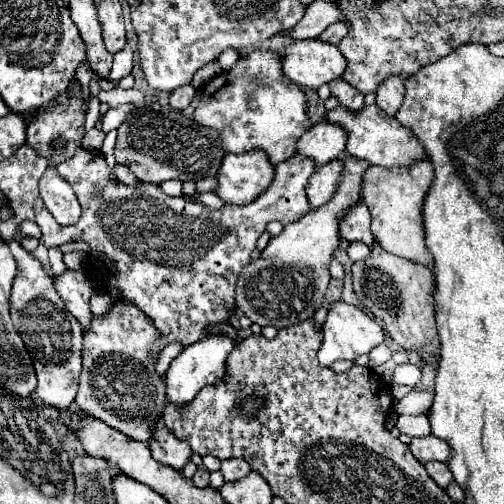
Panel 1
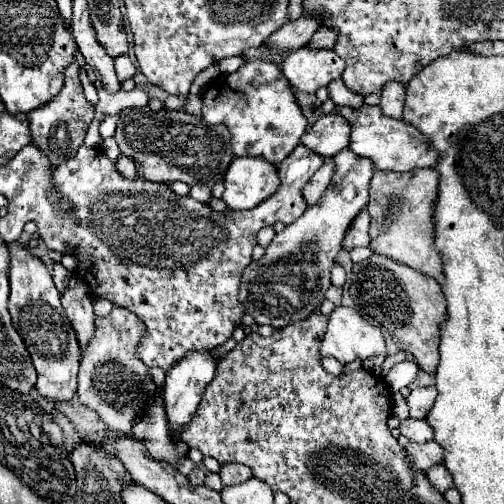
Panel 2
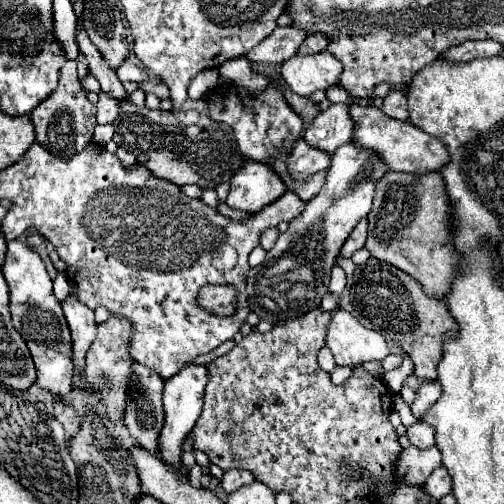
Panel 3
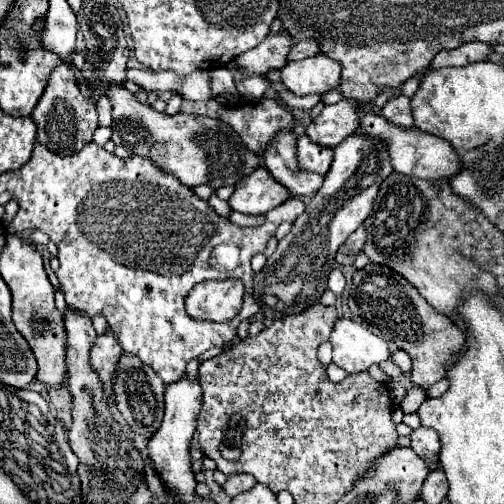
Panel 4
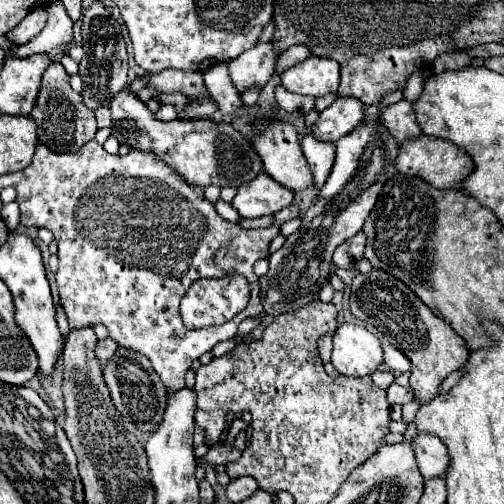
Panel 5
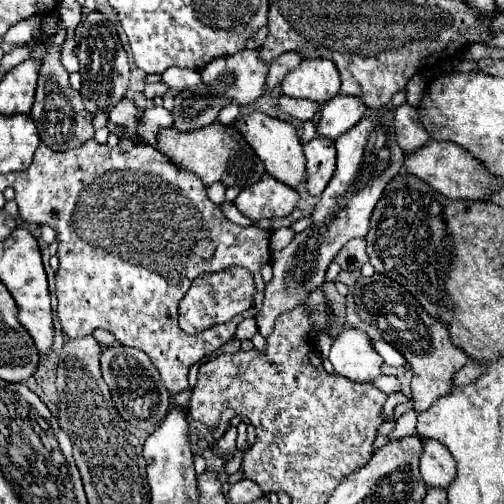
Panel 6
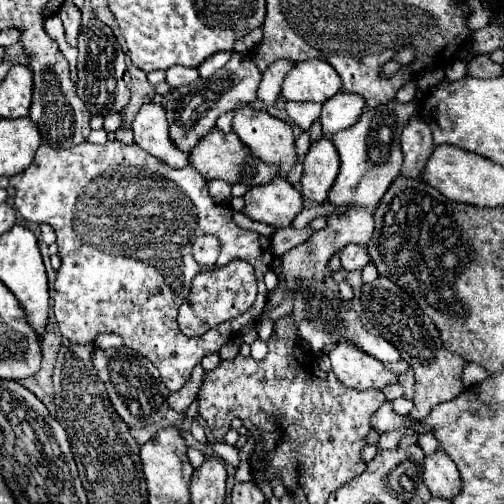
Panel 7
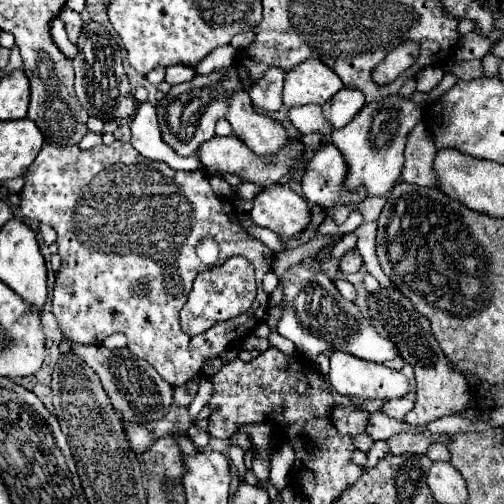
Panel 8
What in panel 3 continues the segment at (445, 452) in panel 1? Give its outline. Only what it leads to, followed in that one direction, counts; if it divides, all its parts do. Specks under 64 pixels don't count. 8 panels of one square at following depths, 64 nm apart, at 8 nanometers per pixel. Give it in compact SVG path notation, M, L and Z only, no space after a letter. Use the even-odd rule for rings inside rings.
M408 446L400 452L394 464L394 476L402 484L420 486L432 474L434 468L440 466L440 452L436 446L418 450L416 446Z

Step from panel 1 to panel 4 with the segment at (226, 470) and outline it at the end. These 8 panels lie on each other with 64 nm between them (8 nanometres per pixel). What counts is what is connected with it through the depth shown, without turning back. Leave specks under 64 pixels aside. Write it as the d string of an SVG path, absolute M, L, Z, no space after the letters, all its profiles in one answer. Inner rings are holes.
M236 474L236 476L228 476L226 484L224 484L224 492L230 498L236 498L242 492L248 492L250 488L256 486L256 478L248 476L248 474Z

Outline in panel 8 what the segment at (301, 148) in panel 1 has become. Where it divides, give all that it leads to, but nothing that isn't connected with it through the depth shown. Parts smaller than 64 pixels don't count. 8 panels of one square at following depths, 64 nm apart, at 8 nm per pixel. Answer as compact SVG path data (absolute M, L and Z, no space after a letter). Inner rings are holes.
M342 88L340 92L336 92L332 100L328 100L328 104L322 106L322 110L334 128L342 128L352 120L352 116L360 112L362 106L364 106L364 94L360 90Z

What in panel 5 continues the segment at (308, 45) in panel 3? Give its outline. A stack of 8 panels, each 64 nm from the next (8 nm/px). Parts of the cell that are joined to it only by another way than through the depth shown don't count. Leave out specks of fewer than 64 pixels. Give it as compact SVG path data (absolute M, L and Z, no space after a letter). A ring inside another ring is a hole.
M302 44L288 48L288 50L282 52L282 54L278 56L278 60L276 60L276 74L282 74L284 70L288 70L288 68L296 66L298 62L306 60L308 56L310 56L310 52L308 52L308 48L304 48Z

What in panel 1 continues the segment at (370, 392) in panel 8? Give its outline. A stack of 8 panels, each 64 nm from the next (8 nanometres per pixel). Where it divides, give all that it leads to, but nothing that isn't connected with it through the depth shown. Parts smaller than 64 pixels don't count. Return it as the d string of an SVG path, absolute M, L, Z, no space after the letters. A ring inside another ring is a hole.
M334 302L324 322L324 342L318 350L318 360L322 366L330 366L334 360L356 360L358 356L368 354L382 342L384 342L384 330L374 318L366 316L352 304Z

